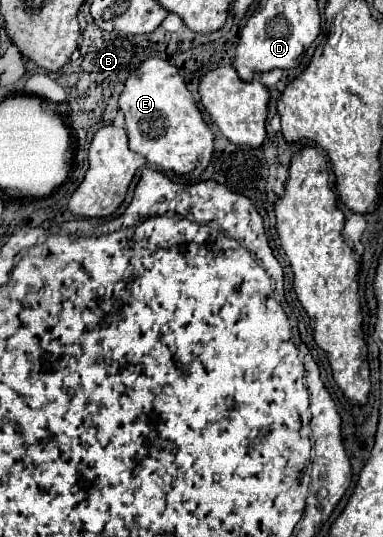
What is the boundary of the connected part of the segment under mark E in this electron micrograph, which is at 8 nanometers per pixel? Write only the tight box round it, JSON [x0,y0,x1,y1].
[119,57,213,175]

